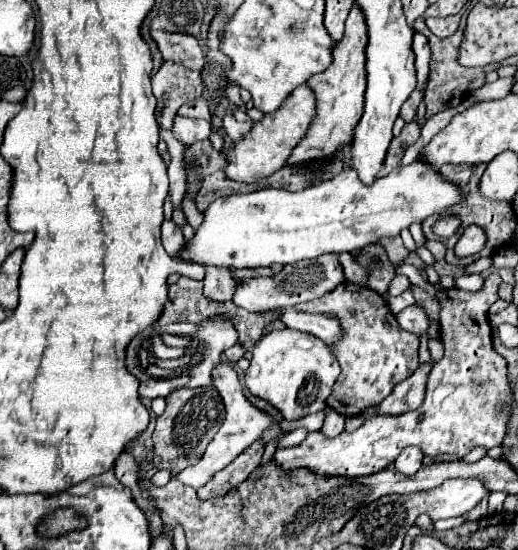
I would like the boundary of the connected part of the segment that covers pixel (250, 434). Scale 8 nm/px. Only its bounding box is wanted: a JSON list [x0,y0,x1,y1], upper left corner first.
[177,361,273,489]

